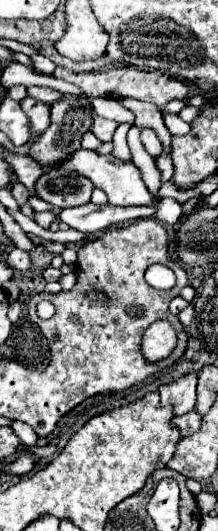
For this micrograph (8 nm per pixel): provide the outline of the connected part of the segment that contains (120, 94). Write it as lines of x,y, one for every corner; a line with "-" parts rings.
57,67
53,75
77,85
89,97
111,97
111,99
133,97
133,99
139,99
139,101
149,101
157,107
163,107
165,103
169,103
173,99
187,101
189,93
191,93
191,85
187,81
175,79
175,77
171,77
167,73
161,73
161,71
141,71
141,69
135,69
135,67
119,67
119,69
89,71
89,73
73,73
73,71
67,71
63,67

